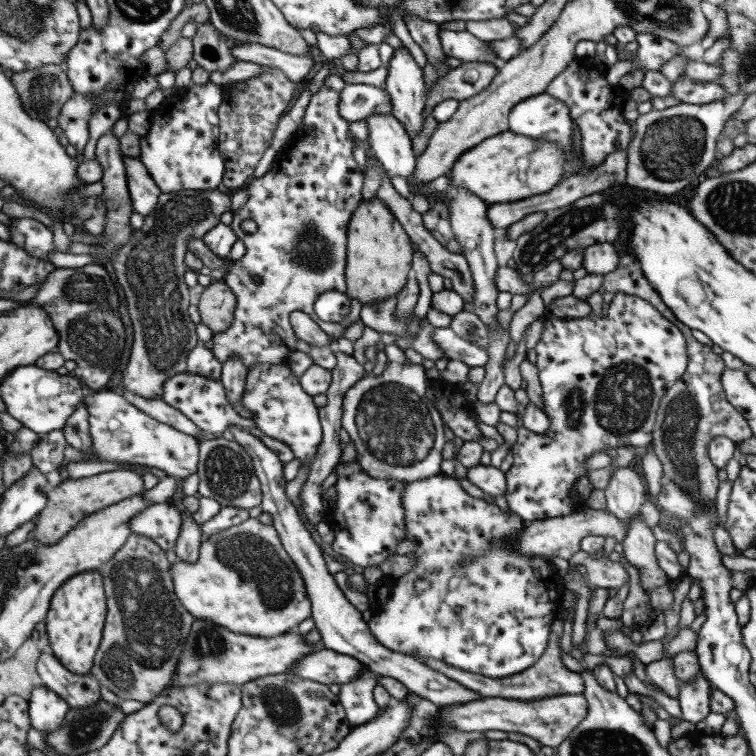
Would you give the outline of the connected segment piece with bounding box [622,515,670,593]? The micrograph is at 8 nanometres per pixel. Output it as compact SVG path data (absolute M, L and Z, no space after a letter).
M635 515L630 521L622 546L625 558L632 566L636 566L640 573L642 589L648 593L656 587L666 585L670 580L664 570L658 566L655 554L656 543L652 528L644 523L641 516Z

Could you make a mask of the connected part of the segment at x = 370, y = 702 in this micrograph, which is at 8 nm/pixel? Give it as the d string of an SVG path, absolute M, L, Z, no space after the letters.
M363 664L362 674L356 680L340 684L338 698L344 707L348 722L355 724L367 723L378 714L379 706L373 697L373 690L379 684L379 677Z

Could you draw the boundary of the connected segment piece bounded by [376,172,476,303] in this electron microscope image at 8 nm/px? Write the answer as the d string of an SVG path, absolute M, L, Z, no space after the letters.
M384 173L384 178L380 180L380 186L378 186L378 192L376 197L386 205L386 207L390 208L390 211L396 215L398 221L406 233L408 233L408 237L413 242L414 245L419 247L419 250L426 256L431 272L434 274L440 274L443 278L449 278L452 281L452 289L454 292L457 292L465 302L472 303L474 300L474 281L472 281L472 271L470 271L470 265L468 265L468 261L466 257L462 253L453 253L448 251L446 247L444 247L438 240L436 240L432 233L424 227L422 222L422 215L417 211L414 211L411 205L411 200L406 199L398 193L394 186L392 186L392 182L390 182L390 176Z

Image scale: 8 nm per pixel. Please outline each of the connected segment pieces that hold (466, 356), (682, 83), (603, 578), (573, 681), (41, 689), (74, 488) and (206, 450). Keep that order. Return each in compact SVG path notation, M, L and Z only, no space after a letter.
M449 326L435 328L432 337L450 360L462 361L469 367L484 367L489 362L486 349L476 346L468 340L462 340Z
M686 77L672 81L672 96L683 103L711 104L726 97L726 89L713 82L694 82Z
M580 550L569 558L569 564L582 564L587 570L590 584L598 588L622 588L623 584L628 584L628 571L622 566L620 561L597 558L596 555L588 554Z
M556 618L551 624L548 647L546 648L546 651L544 651L544 654L540 656L540 660L538 660L534 666L530 666L530 668L526 668L526 670L516 674L500 677L499 679L493 679L482 674L452 667L448 665L448 663L444 663L444 661L440 661L432 657L418 657L417 659L430 666L432 670L446 674L448 678L458 681L458 684L464 684L466 688L470 688L474 690L474 692L478 692L480 696L484 697L504 697L505 699L530 701L540 699L540 697L560 695L560 693L584 694L584 689L586 688L584 688L582 674L570 671L562 664L560 659L558 645L560 643L560 638L562 637L563 625L564 622L562 618Z
M44 684L32 688L28 704L31 726L44 734L58 730L71 709L65 700Z
M130 469L102 472L93 476L62 481L58 487L47 492L47 504L36 517L36 527L32 529L34 540L44 546L52 546L62 540L68 530L72 530L83 518L91 516L104 508L113 506L122 500L128 499L145 491L142 475Z
M227 435L215 437L213 440L199 442L199 476L198 492L202 497L214 498L221 507L252 509L262 503L261 482L253 468L252 458L232 438Z

